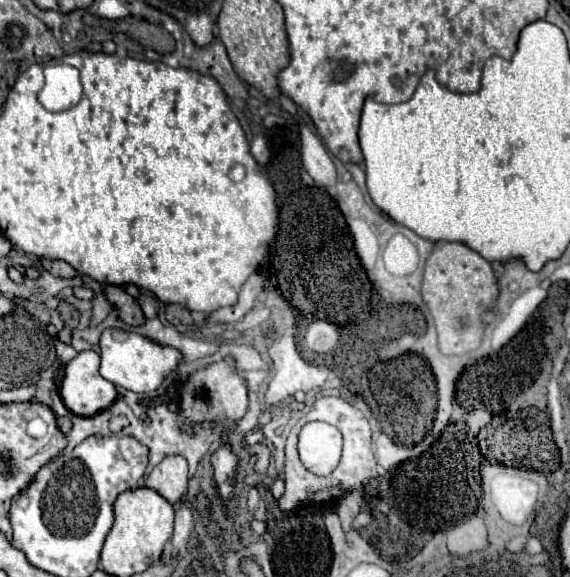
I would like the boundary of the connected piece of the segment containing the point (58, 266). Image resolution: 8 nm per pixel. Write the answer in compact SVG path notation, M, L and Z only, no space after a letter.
M41 259L41 265L43 269L47 269L51 275L55 277L63 277L63 279L71 279L71 277L77 277L77 271L65 263L65 261L49 261L49 259Z

